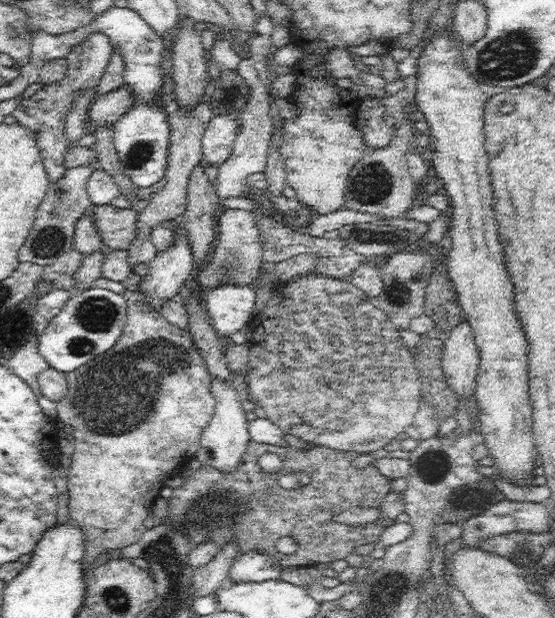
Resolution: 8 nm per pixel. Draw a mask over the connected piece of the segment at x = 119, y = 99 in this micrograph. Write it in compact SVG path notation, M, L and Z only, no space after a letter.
M127 83L109 93L96 93L88 110L88 127L114 125L134 104L134 97Z

